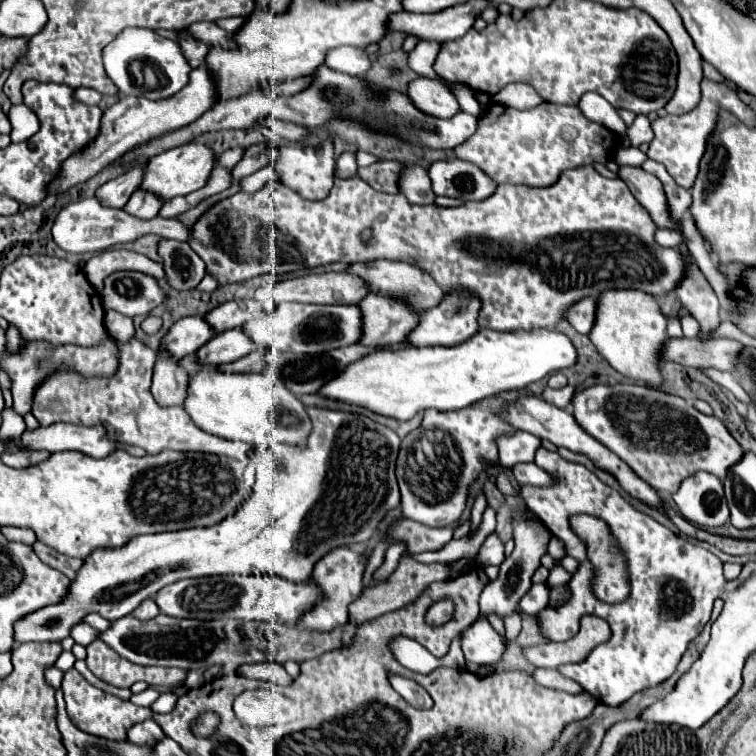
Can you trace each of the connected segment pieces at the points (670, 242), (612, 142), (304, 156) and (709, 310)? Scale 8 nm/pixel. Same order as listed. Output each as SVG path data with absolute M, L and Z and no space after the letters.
M659 229L657 233L655 233L655 241L661 245L661 247L675 247L679 241L685 241L685 237L683 237L683 233L679 235L679 233L675 233L675 231L671 231L671 229Z
M491 103L485 117L479 119L479 129L453 153L477 165L497 185L527 185L549 187L567 169L601 163L607 165L613 151L619 147L619 137L607 127L589 121L579 107L541 103L537 107L519 111L501 103Z
M327 139L321 147L279 147L279 155L271 159L271 167L277 173L277 179L299 193L305 199L323 199L329 195L333 187L333 147L331 139Z
M685 243L679 245L679 253L687 257L687 273L683 273L683 281L679 281L679 285L675 287L677 299L681 307L685 307L701 325L701 333L697 339L713 339L711 333L721 323L719 299Z

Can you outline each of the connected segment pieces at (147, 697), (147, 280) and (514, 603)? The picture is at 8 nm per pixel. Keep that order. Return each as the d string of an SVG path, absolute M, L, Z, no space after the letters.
M147 687L145 691L131 695L131 703L141 705L141 707L151 707L151 705L157 701L157 697L159 697L159 689L155 689L155 687Z
M117 271L105 279L103 307L127 317L149 315L163 303L163 287L155 277L139 271Z
M527 513L515 515L515 549L513 553L503 561L501 565L501 573L499 579L489 581L481 593L479 599L479 607L481 607L481 617L489 617L489 615L497 615L499 619L507 617L507 613L521 613L519 609L519 601L527 595L527 591L531 589L531 577L535 573L535 569L541 565L541 557L547 553L547 543L549 543L549 531L545 527L541 527L539 523L529 521Z

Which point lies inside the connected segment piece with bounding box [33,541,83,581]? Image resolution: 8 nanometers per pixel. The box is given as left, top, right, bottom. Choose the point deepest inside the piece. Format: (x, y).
(49, 556)

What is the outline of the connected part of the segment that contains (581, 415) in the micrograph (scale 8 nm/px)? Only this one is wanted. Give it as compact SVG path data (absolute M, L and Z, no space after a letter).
M619 383L619 385L593 385L589 389L583 389L575 393L573 397L573 417L579 421L579 425L591 433L599 443L607 445L613 453L617 453L643 481L647 481L655 491L659 493L675 493L683 479L695 475L697 471L707 471L719 481L727 477L727 469L735 465L735 461L743 459L743 447L737 445L737 441L731 437L723 421L717 417L703 415L693 405L689 405L683 397L671 395L659 389L651 389L645 385L635 383Z

